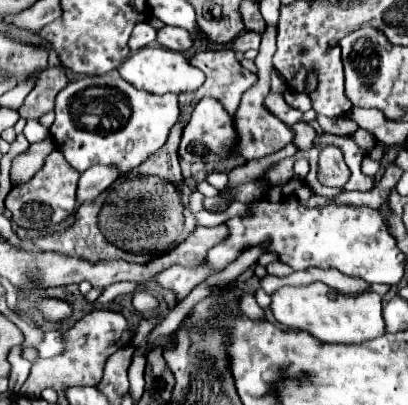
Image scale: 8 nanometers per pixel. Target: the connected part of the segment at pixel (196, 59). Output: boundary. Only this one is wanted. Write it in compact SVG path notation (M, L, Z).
M206 48L206 50L194 54L190 58L190 64L198 66L206 74L206 82L204 82L204 86L200 86L194 92L182 92L182 94L178 94L180 114L190 114L194 110L196 102L202 100L204 96L212 96L214 100L218 100L224 106L224 110L228 114L234 114L238 110L238 104L240 104L242 94L256 82L256 74L248 72L246 68L242 68L240 62L236 60L236 54L232 50L226 50L226 48L224 50L210 50L210 48Z

